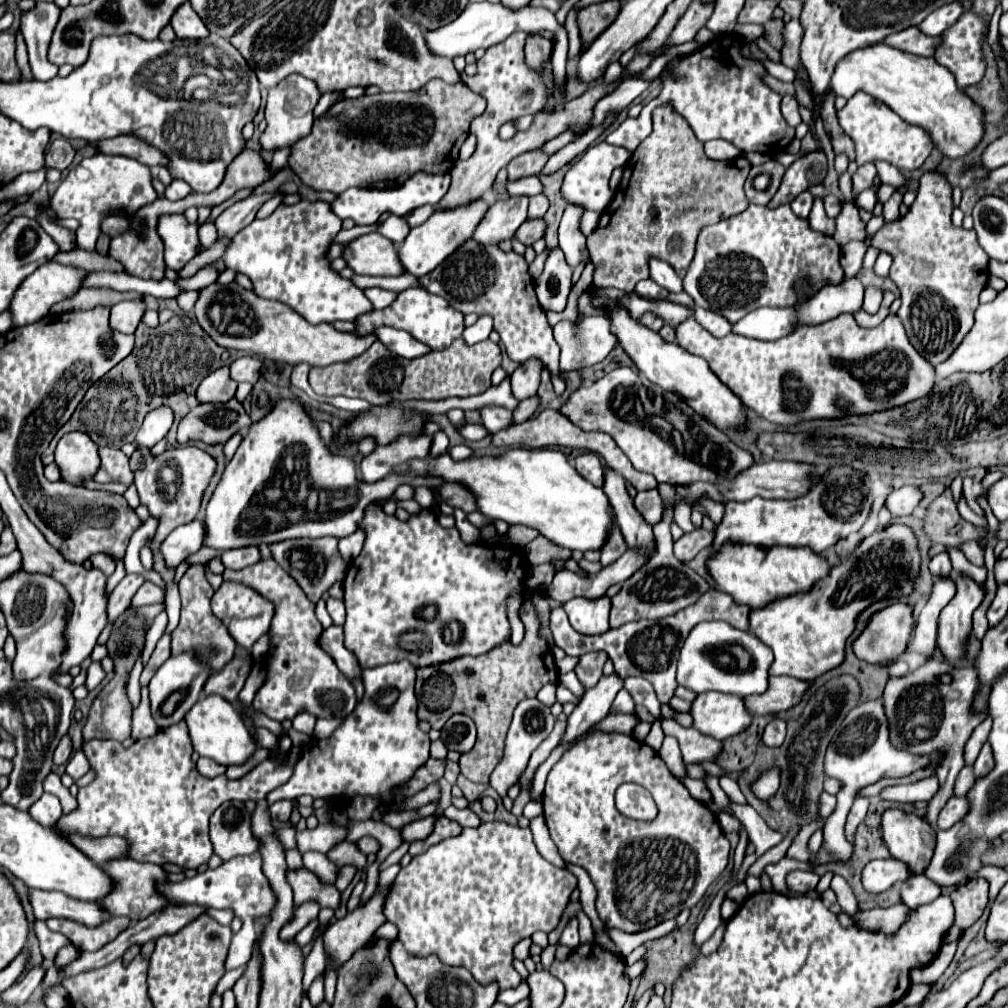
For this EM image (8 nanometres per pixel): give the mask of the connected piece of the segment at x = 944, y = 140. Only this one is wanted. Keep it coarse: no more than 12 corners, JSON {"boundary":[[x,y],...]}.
{"boundary":[[885,43],[837,63],[857,91],[923,127],[949,159],[985,137],[985,109],[933,57]]}

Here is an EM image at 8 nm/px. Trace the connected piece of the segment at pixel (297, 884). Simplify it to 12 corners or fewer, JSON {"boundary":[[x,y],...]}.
{"boundary":[[287,869],[295,907],[339,909],[341,891],[313,871]]}

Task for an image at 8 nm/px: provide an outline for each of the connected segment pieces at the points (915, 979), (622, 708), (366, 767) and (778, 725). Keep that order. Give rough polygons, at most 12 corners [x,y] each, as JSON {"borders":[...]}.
{"borders":[[[961,938],[942,945],[934,960],[910,974],[911,984],[934,983],[948,968]],[[621,689],[613,701],[611,715],[637,715],[627,689]],[[415,667],[365,697],[265,799],[387,797],[429,757]],[[775,717],[763,731],[767,747],[785,739],[785,721]]]}

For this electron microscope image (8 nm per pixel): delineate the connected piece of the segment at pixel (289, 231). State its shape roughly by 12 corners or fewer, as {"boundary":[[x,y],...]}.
{"boundary":[[325,201],[281,203],[223,255],[309,323],[373,311],[327,253]]}

